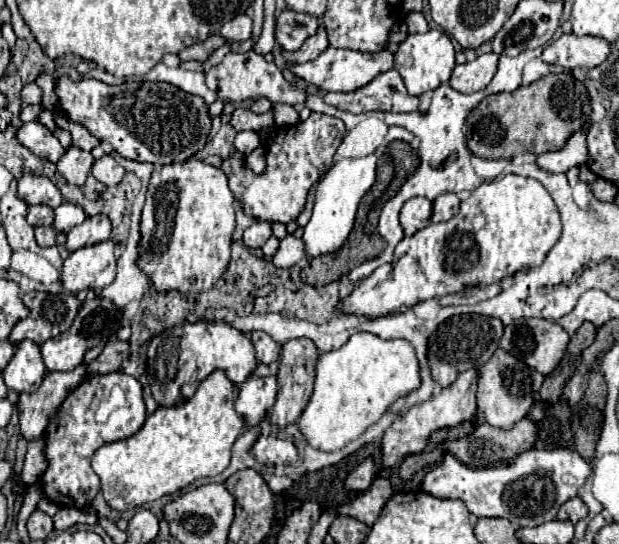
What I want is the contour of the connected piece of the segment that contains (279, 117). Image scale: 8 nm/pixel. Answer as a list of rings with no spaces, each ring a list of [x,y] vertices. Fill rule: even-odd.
[[[273,104],[275,108],[275,124],[277,126],[293,126],[299,122],[299,114],[289,104]]]

